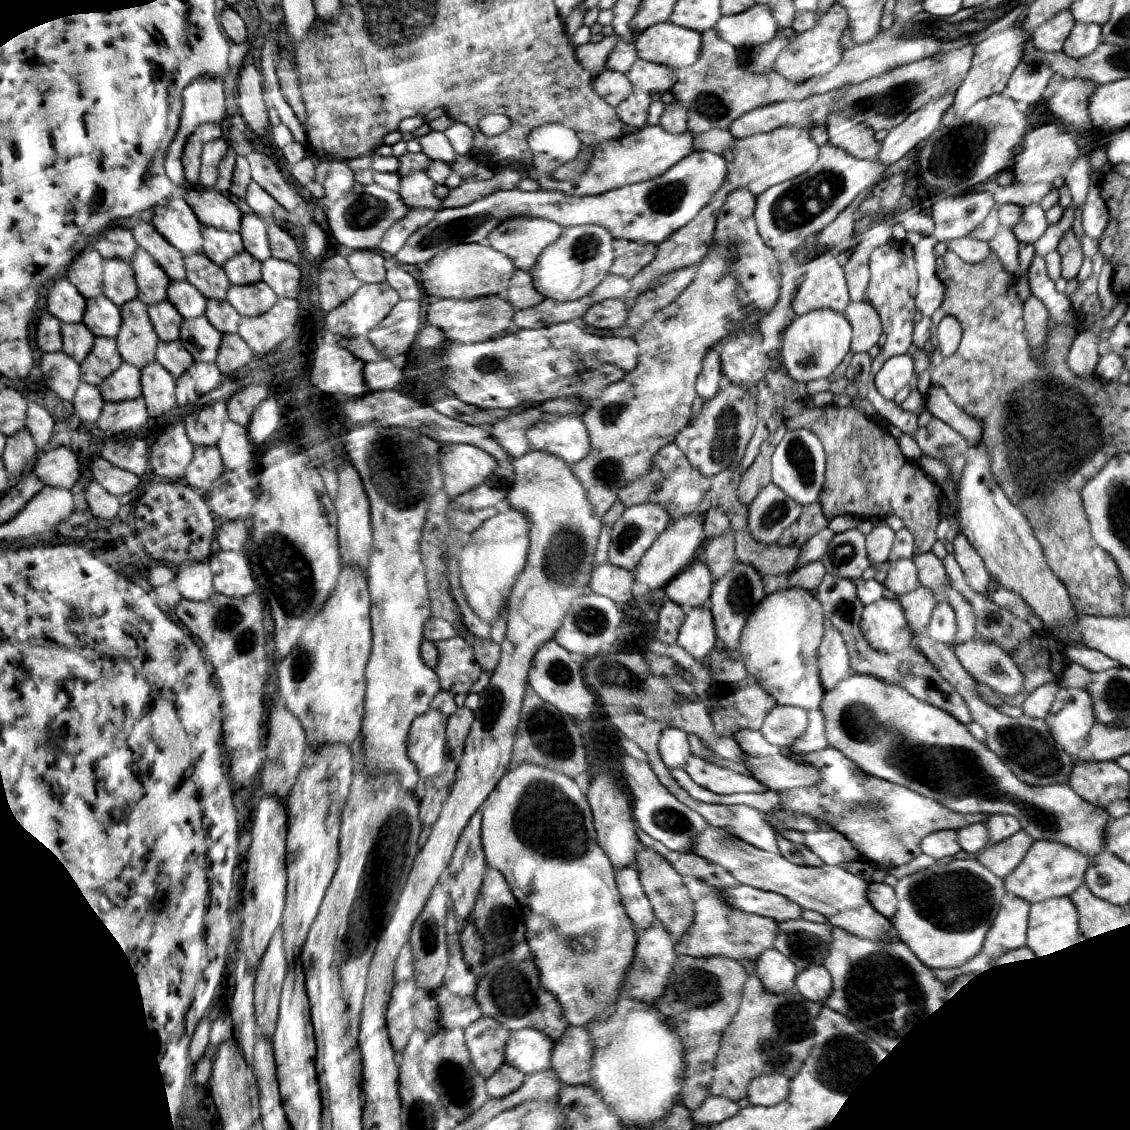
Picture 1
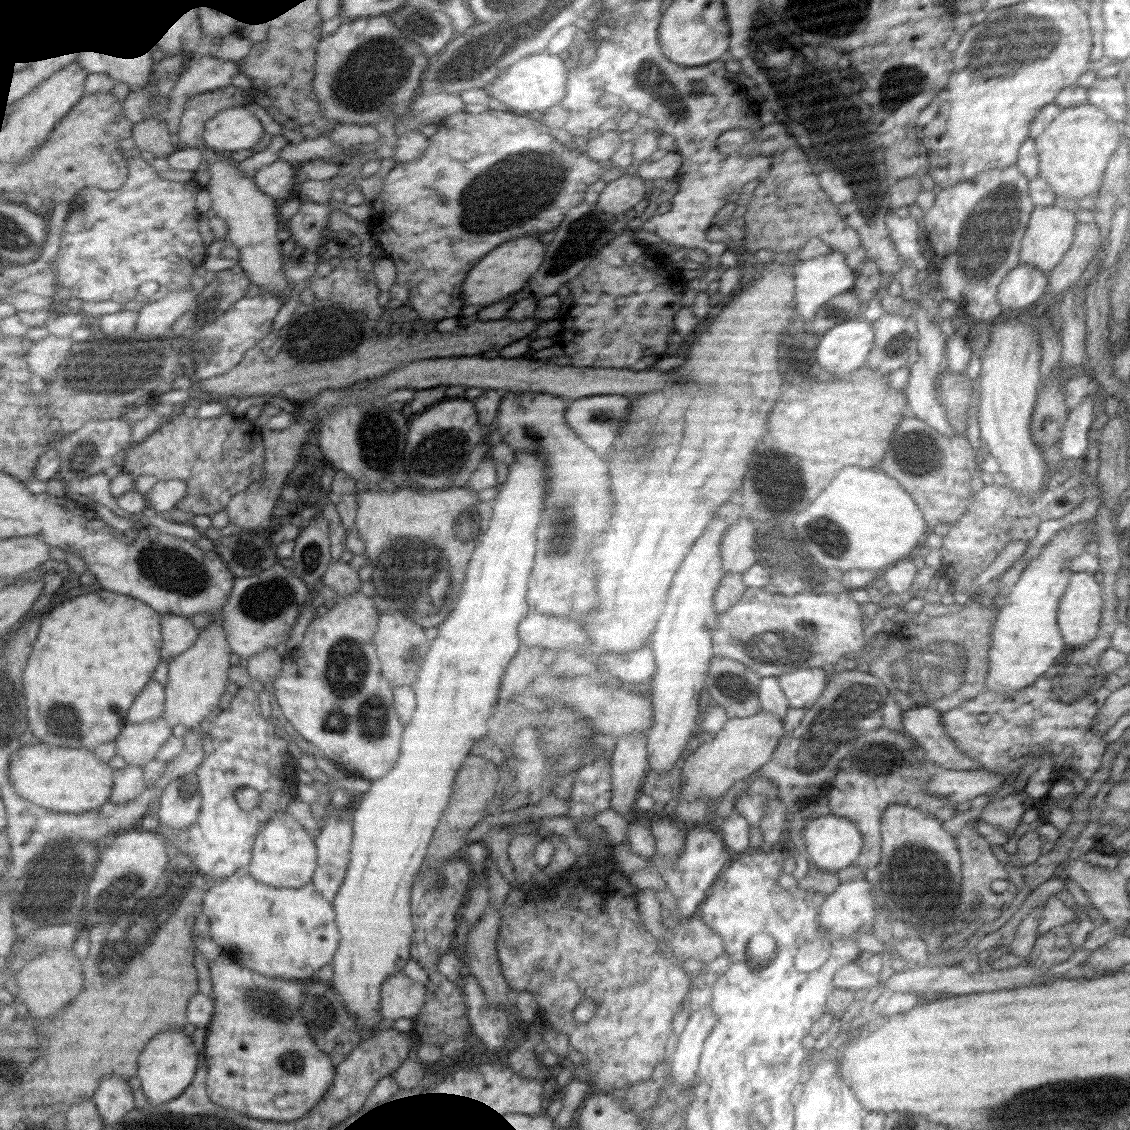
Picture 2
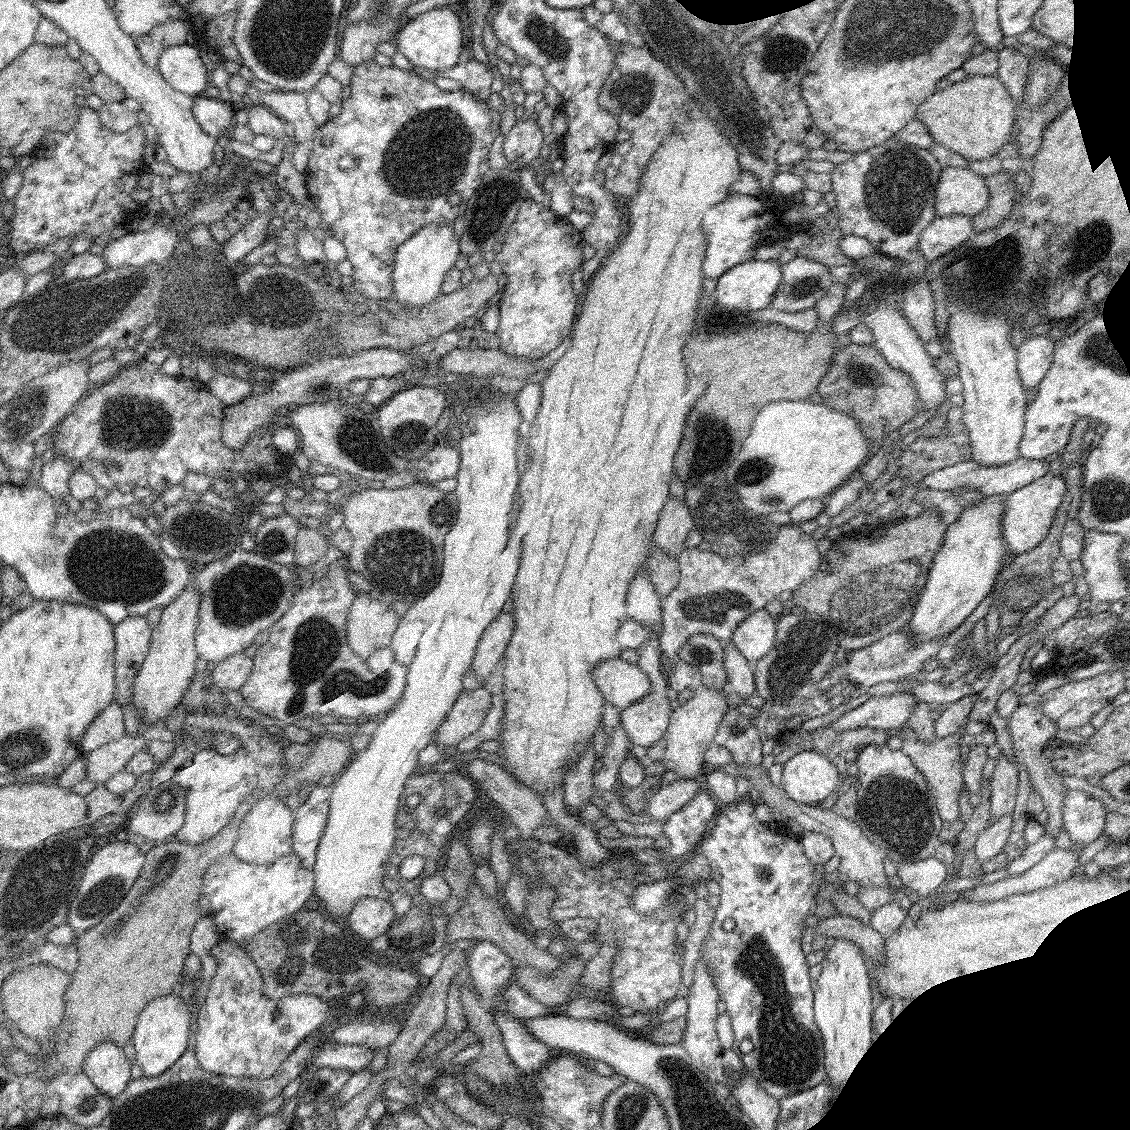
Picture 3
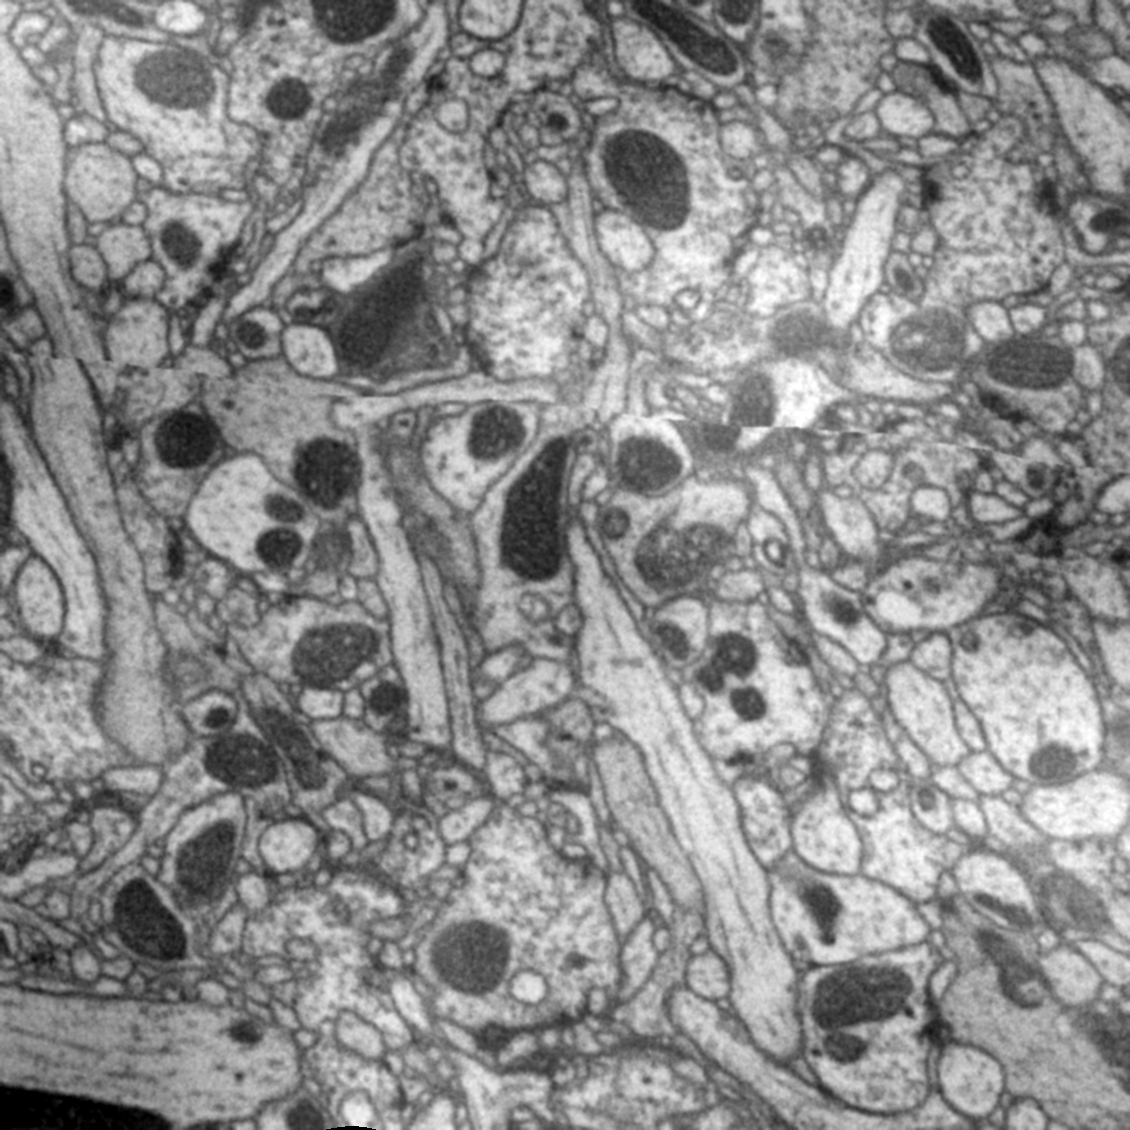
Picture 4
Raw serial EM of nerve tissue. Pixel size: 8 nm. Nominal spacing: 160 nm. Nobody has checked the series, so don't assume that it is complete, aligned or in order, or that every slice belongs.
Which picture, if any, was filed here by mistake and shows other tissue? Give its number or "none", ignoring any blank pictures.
1

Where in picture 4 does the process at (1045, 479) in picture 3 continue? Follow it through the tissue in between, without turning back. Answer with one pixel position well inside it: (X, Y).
(39, 597)

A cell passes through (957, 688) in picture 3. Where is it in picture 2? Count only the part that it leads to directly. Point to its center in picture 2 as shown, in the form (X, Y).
(921, 725)

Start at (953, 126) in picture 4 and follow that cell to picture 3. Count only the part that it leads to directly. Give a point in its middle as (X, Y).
(151, 46)

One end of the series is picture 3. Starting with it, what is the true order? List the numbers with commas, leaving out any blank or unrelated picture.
3, 2, 4

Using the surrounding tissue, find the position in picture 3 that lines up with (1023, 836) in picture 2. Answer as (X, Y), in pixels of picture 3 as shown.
(975, 743)

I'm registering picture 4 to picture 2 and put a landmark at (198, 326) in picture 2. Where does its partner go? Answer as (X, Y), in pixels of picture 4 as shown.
(931, 319)

